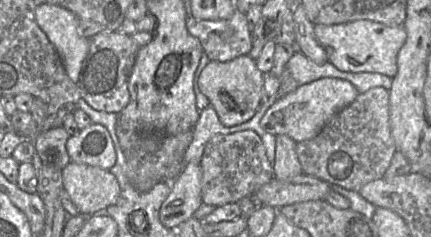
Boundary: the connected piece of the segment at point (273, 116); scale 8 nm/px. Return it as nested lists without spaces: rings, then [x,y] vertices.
[[[324,77],[298,86],[284,94],[267,109],[260,126],[273,135],[287,135],[296,143],[314,138],[340,110],[351,104],[359,91],[349,81]]]

